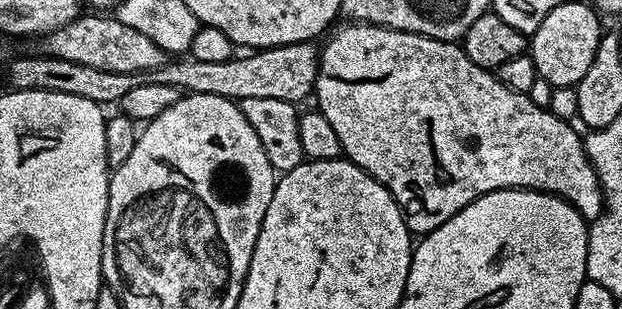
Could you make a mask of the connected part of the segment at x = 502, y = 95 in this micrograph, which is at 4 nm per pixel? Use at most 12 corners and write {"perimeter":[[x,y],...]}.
{"perimeter":[[344,23],[314,101],[409,233],[536,189],[581,134],[457,42]]}

